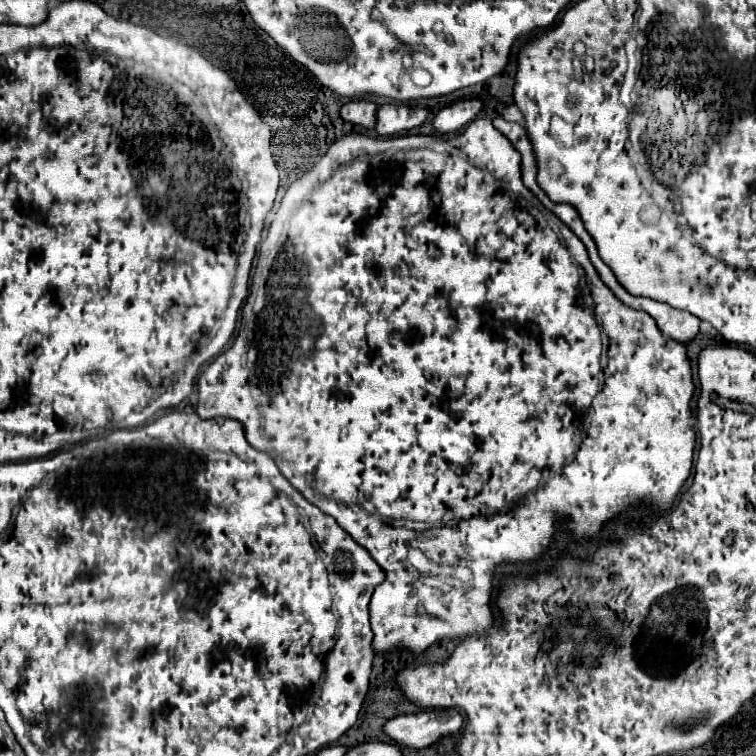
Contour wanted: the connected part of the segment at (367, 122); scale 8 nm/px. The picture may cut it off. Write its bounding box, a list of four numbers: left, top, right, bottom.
[341,100,377,128]

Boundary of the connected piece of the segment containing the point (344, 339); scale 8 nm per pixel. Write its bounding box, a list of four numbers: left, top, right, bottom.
[197,118,693,654]

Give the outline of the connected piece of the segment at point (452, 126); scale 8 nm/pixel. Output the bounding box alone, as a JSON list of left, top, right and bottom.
[433,98,483,134]

